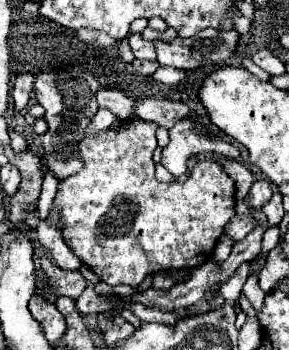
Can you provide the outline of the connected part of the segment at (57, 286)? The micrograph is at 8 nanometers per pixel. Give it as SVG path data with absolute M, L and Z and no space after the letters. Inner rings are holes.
M41 257L41 269L47 279L45 285L53 295L67 295L77 299L87 287L87 279L79 271L63 271L49 257Z

